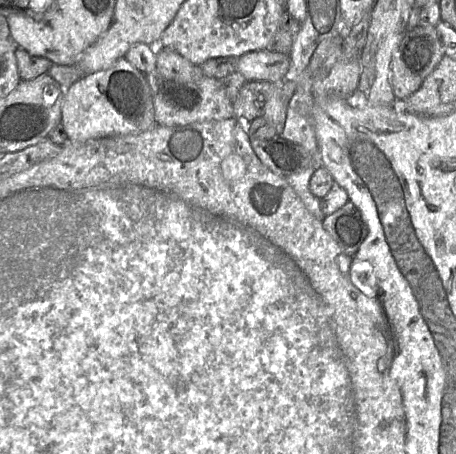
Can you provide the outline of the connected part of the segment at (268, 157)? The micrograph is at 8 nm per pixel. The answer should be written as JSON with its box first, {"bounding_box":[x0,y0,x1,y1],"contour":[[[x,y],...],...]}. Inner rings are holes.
{"bounding_box":[250,135,304,177],"contour":[[[275,135],[271,139],[252,138],[250,144],[259,160],[275,174],[288,177],[303,170],[304,157],[298,146]]]}

